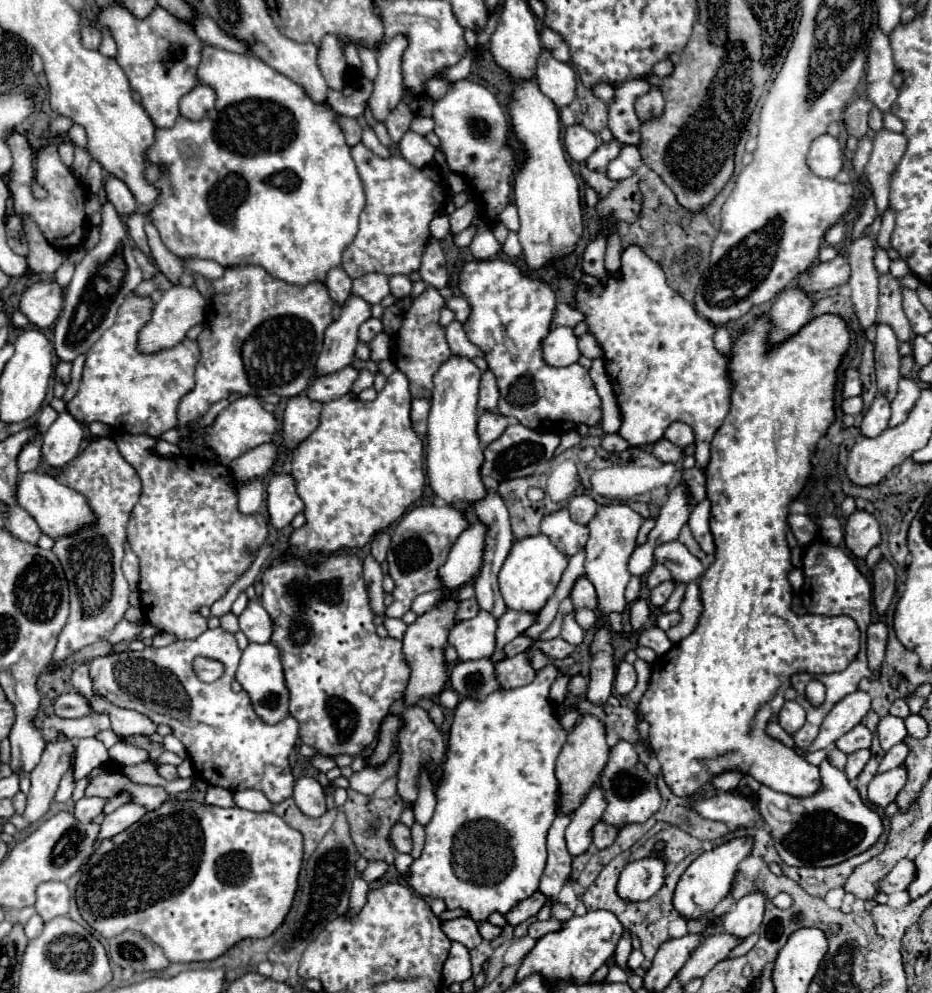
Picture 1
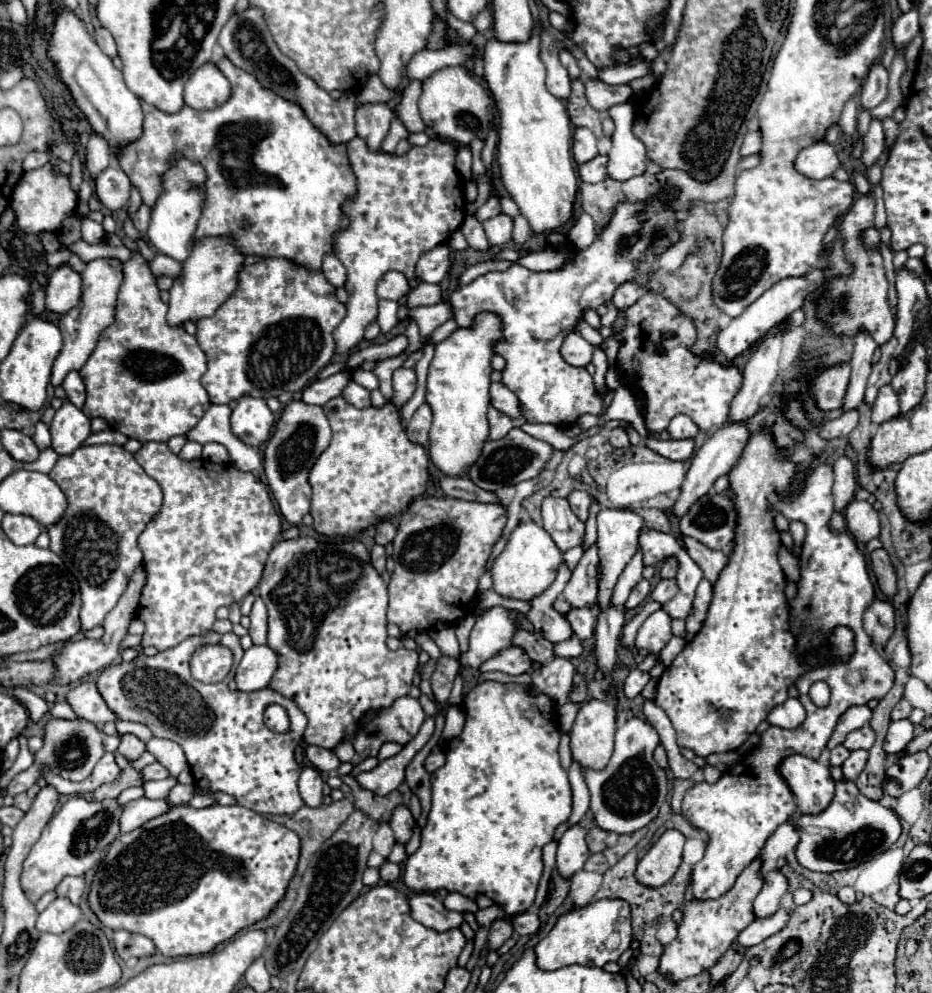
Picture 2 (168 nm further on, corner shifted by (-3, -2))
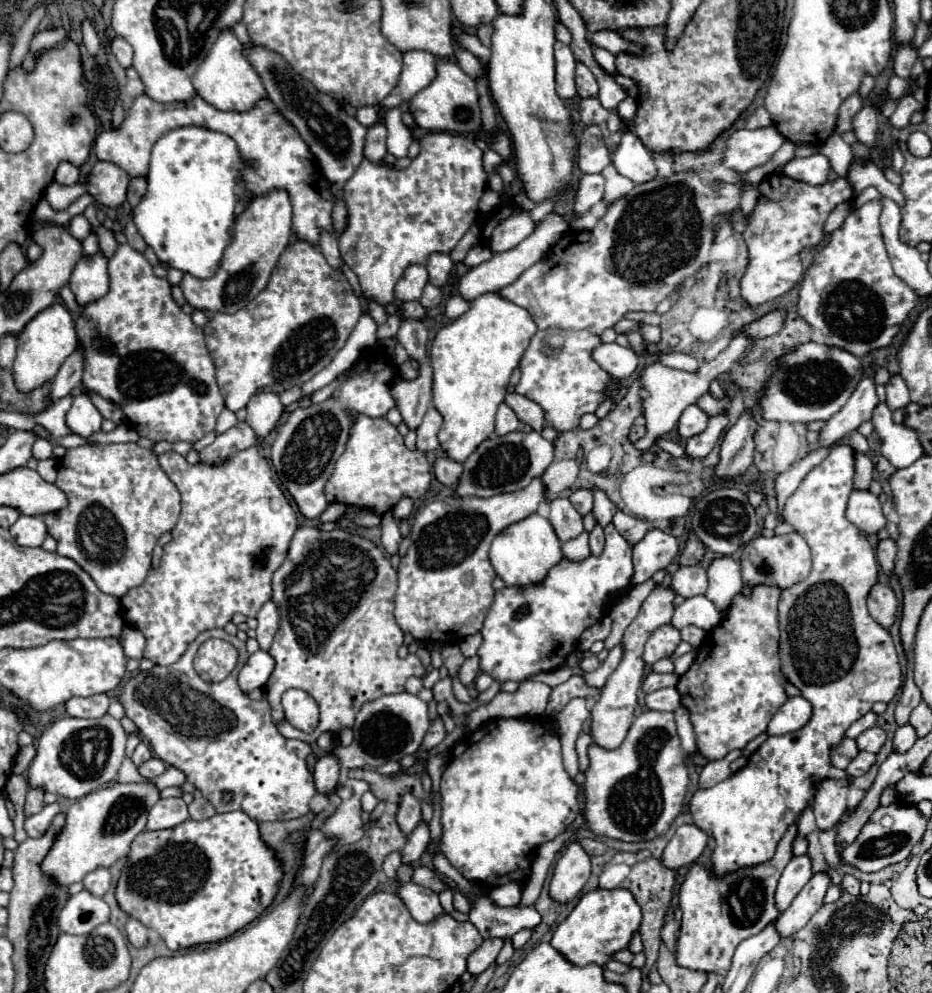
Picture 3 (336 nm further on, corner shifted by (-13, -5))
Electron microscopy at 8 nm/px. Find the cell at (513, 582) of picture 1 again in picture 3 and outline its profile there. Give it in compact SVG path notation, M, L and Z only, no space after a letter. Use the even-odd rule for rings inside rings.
M538 513L506 527L502 533L496 535L490 547L490 563L496 575L506 583L506 587L528 587L546 579L548 571L562 561L560 539L556 537L548 519L540 517Z

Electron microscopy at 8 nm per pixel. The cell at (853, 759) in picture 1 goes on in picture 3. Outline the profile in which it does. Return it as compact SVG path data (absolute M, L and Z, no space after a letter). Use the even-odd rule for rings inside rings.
M860 751L856 759L852 759L852 763L846 767L846 773L848 777L862 777L876 761L876 755L874 753L868 753L868 751Z

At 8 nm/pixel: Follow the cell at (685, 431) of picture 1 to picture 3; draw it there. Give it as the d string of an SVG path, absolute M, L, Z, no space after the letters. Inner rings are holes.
M690 405L688 409L684 409L684 413L678 421L678 433L680 433L680 437L690 439L690 437L702 433L706 429L706 425L708 425L708 415L702 409L698 409L696 405Z

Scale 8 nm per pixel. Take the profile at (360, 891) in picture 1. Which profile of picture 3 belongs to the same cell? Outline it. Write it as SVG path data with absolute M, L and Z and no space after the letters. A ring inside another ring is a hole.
M420 823L410 835L408 835L408 841L402 849L402 863L404 865L412 865L412 863L418 863L420 857L424 855L426 851L426 845L430 841L430 831L428 831L428 825Z

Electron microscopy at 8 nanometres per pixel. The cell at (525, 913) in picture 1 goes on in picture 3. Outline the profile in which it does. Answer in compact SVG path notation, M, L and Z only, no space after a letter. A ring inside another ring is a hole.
M488 939L468 957L468 971L480 975L488 965L492 965L504 947L504 939Z

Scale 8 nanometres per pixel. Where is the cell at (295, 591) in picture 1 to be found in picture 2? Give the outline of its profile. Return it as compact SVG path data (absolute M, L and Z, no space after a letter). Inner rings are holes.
M312 536L280 540L268 554L258 594L268 606L268 646L278 654L278 670L270 688L292 698L306 714L306 744L332 750L338 742L354 736L354 726L362 714L372 708L390 706L396 698L410 692L414 672L418 668L418 652L406 648L398 648L396 652L388 650L388 592L362 542L316 540Z

